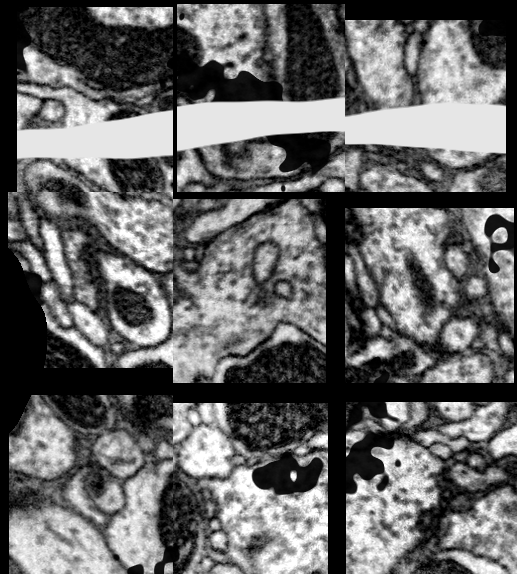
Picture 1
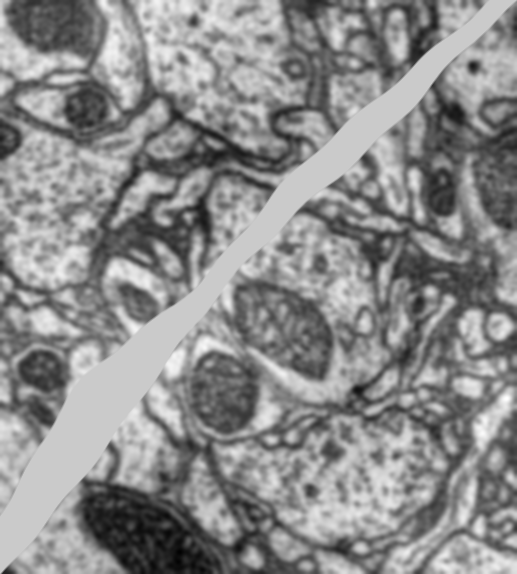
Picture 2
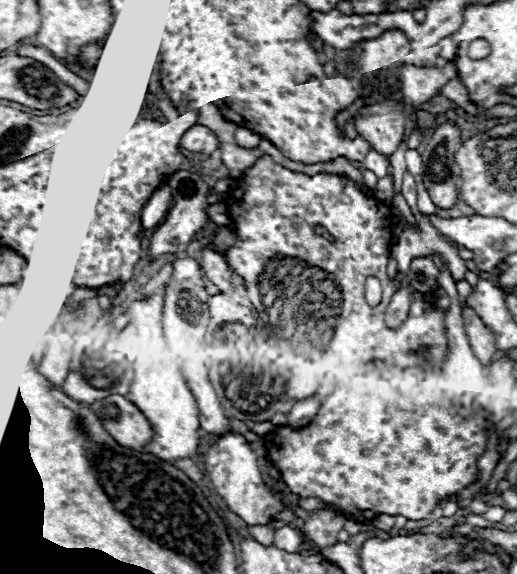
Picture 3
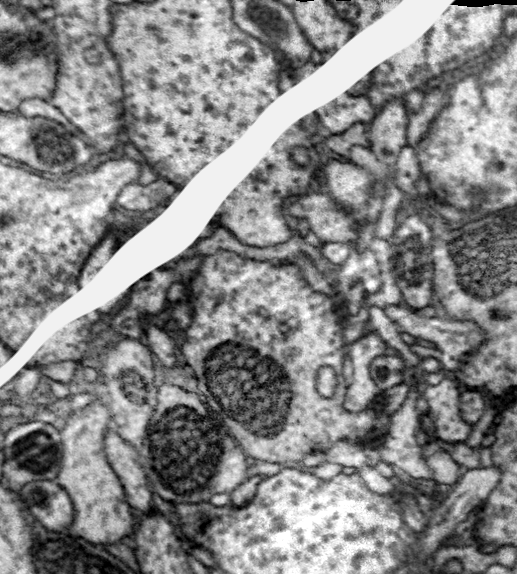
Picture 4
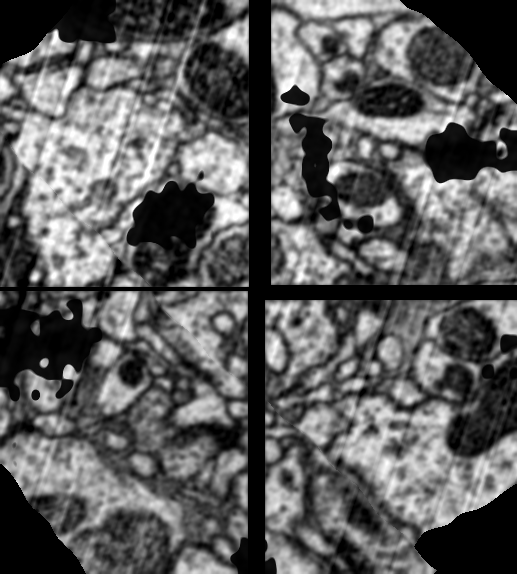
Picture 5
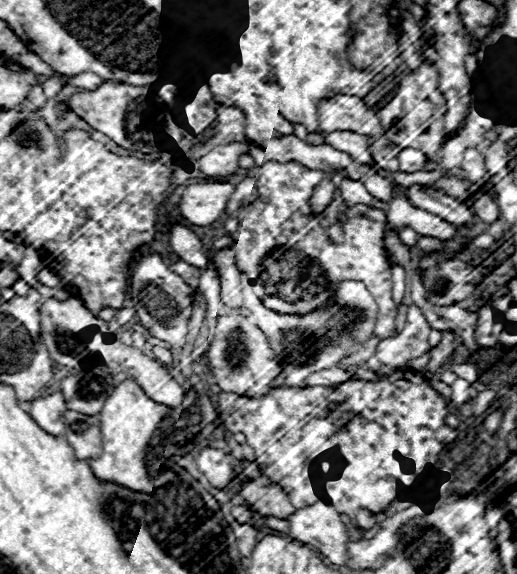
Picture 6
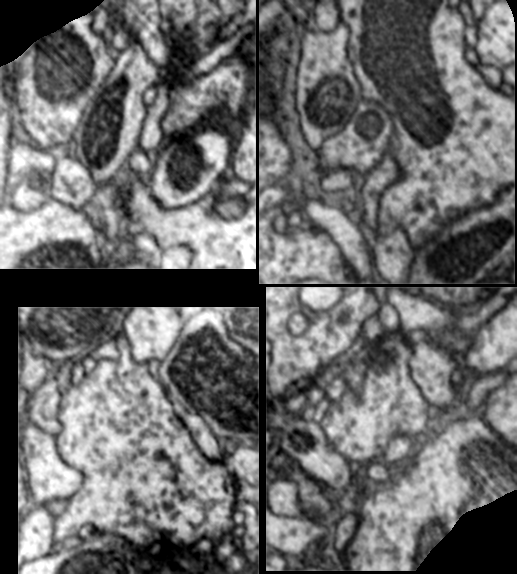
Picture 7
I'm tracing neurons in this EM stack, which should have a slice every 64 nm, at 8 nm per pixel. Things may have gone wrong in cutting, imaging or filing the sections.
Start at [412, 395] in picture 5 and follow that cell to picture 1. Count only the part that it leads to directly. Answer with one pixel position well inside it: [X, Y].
[262, 159]

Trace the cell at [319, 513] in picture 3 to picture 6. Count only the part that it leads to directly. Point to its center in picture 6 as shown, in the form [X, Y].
[267, 501]

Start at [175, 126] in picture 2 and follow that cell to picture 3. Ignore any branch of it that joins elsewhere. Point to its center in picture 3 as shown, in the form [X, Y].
[202, 140]

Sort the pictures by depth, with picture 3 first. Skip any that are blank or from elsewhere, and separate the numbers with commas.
3, 4, 2, 6, 5, 7, 1

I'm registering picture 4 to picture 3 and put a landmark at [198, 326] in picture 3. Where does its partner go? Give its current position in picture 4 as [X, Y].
[147, 406]

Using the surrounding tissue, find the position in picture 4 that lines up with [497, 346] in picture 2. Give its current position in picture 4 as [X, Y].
[469, 430]

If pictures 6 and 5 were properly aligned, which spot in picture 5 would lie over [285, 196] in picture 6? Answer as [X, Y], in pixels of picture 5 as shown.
[302, 330]

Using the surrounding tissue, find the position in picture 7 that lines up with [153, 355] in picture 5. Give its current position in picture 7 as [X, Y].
[293, 417]

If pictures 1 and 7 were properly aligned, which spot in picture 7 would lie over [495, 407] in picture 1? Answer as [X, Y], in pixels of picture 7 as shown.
[291, 532]

